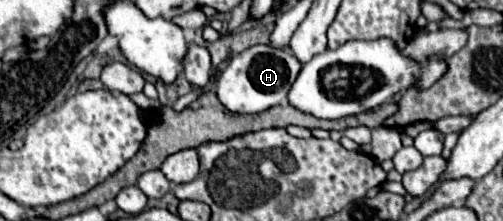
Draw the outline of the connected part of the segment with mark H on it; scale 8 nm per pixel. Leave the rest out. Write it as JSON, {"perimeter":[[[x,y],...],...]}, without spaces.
{"perimeter":[[[258,44],[252,48],[246,48],[244,52],[236,54],[228,66],[222,70],[218,84],[216,84],[216,96],[218,100],[232,112],[242,114],[258,114],[262,110],[268,110],[270,106],[282,104],[288,96],[290,86],[298,78],[302,70],[302,64],[294,58],[288,50],[278,50],[266,44]]]}

